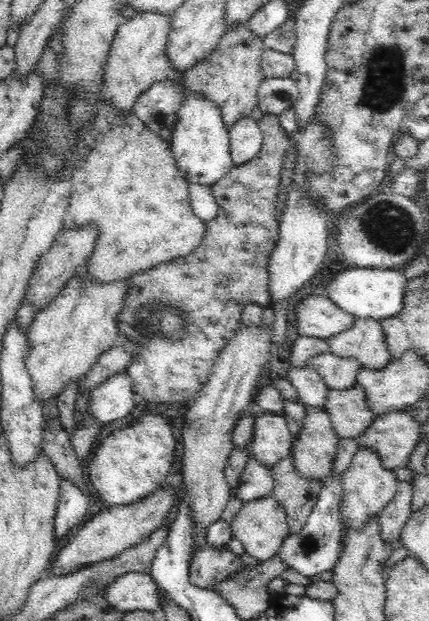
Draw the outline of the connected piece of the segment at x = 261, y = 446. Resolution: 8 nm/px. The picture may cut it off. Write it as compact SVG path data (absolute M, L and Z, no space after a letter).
M258 412L254 419L251 455L265 467L274 466L292 453L294 437L283 416L273 412Z

